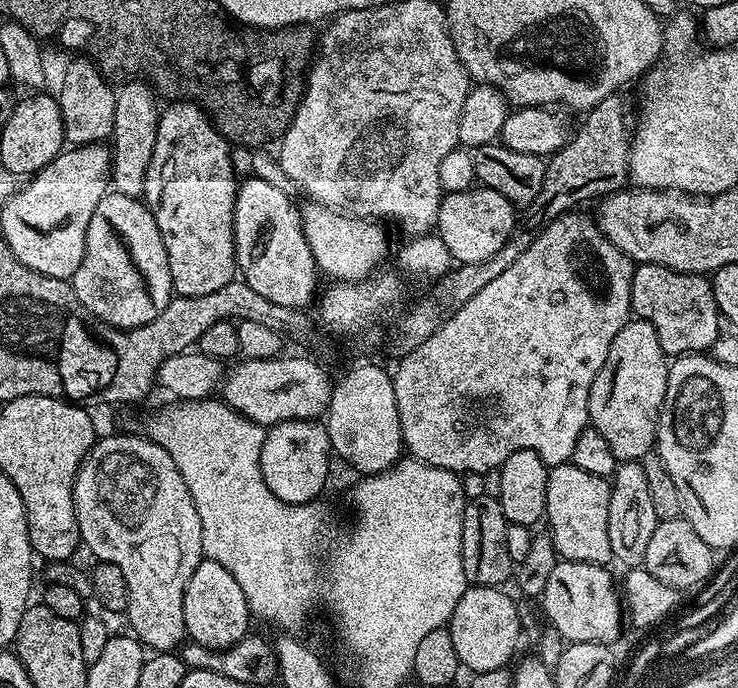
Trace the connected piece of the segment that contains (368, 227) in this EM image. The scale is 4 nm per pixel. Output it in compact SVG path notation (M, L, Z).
M308 202L305 205L301 207L303 233L314 254L317 269L333 281L369 279L388 254L388 234L383 229L385 227L379 221L349 216L348 213L322 207L321 204Z

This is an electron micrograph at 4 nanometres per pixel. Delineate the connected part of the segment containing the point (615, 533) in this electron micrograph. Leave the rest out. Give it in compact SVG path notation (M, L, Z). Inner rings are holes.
M626 460L617 463L616 473L610 477L610 550L612 559L625 569L638 568L646 558L646 546L654 535L657 518L654 502L650 499L650 486L646 486L646 470L639 460Z

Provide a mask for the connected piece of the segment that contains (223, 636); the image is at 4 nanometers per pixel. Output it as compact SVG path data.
M201 560L198 570L190 574L190 582L184 595L184 617L187 639L207 648L229 648L250 632L250 613L246 594L242 594L242 586L234 582L230 570L218 566L218 562L213 560Z

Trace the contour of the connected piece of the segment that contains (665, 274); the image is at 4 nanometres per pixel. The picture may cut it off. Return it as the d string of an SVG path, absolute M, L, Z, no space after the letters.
M636 264L632 269L632 310L654 326L665 356L704 354L722 334L722 317L716 309L712 281L707 275L679 272L657 264Z

